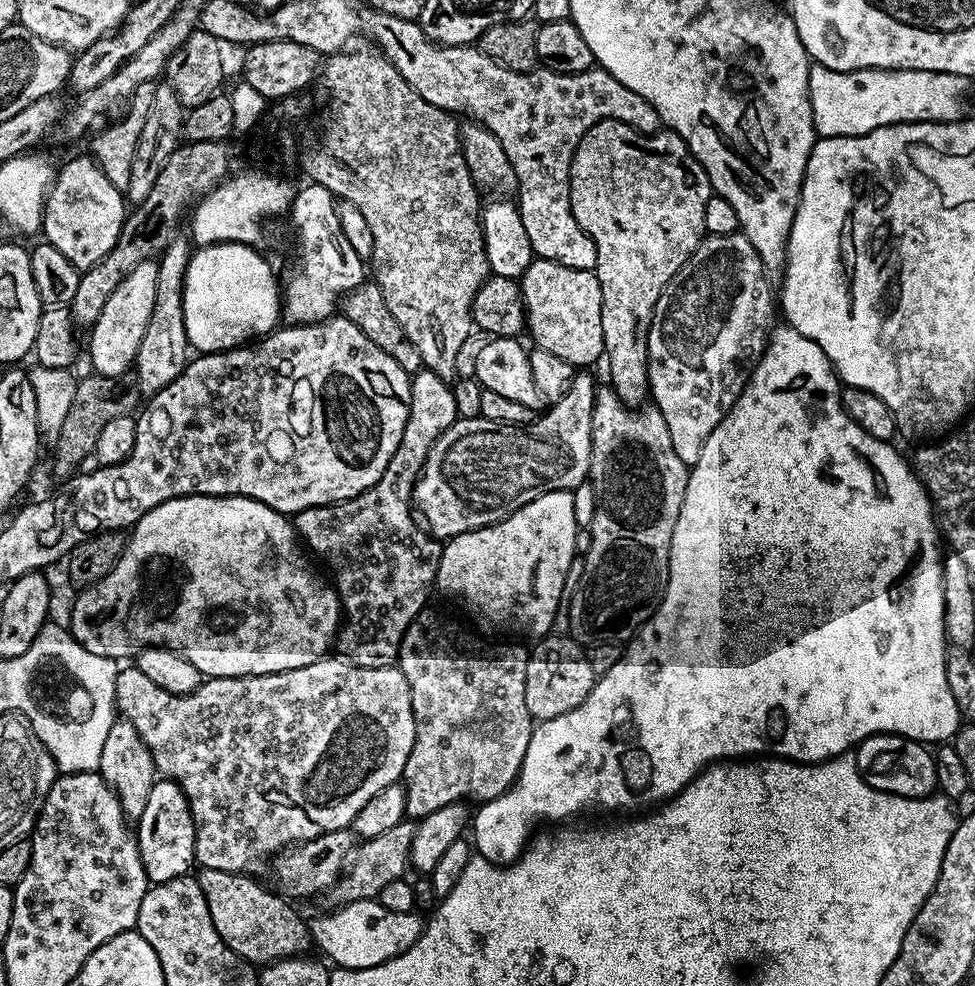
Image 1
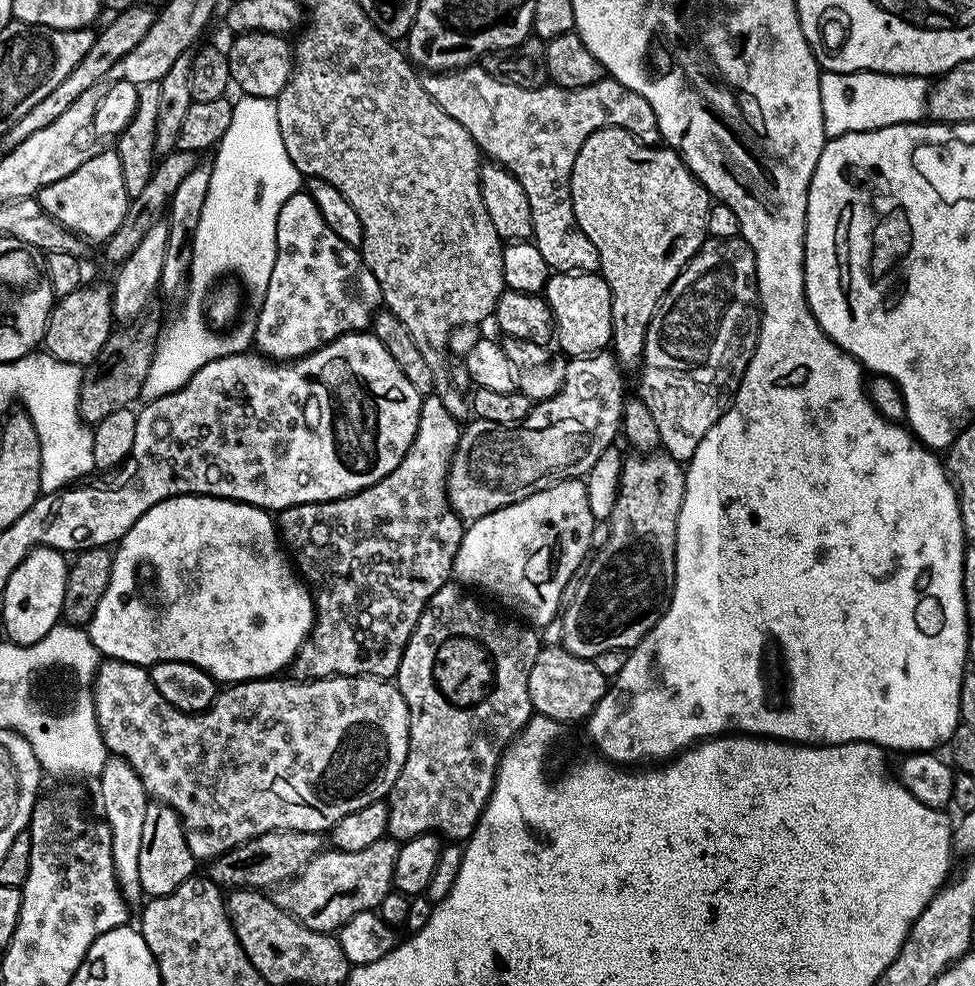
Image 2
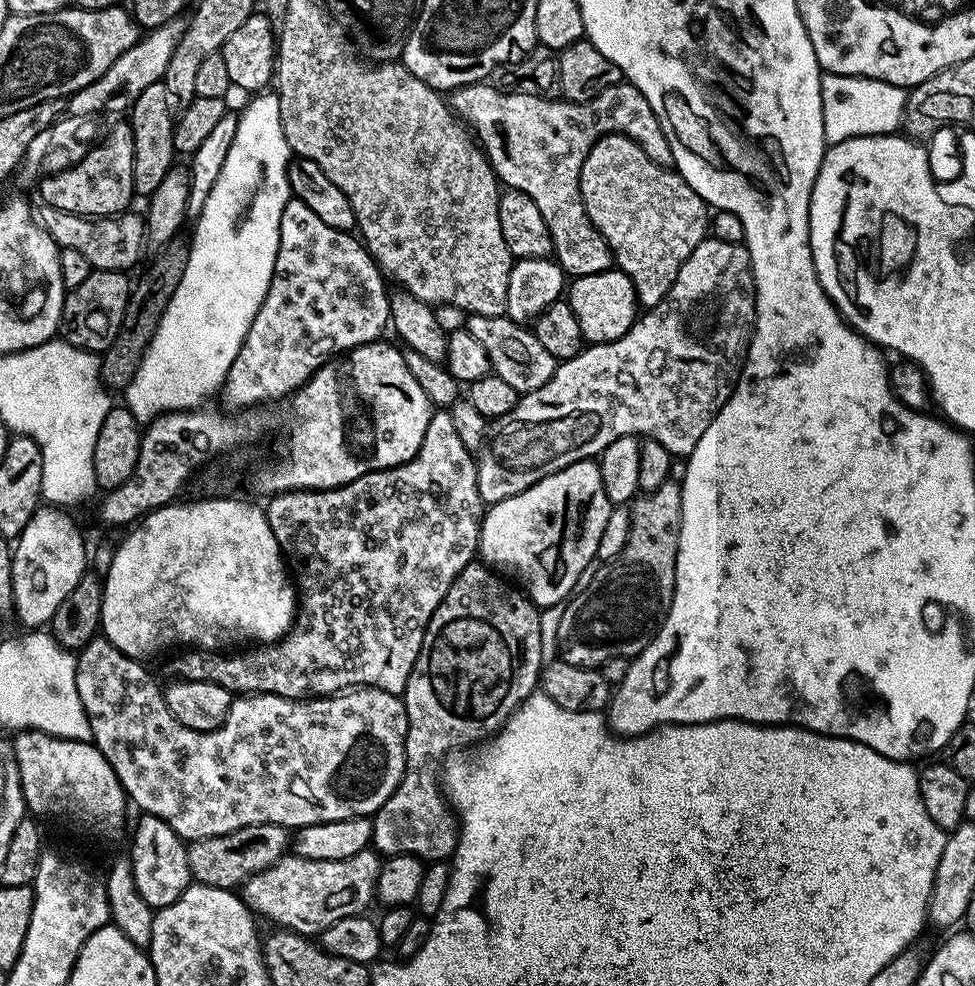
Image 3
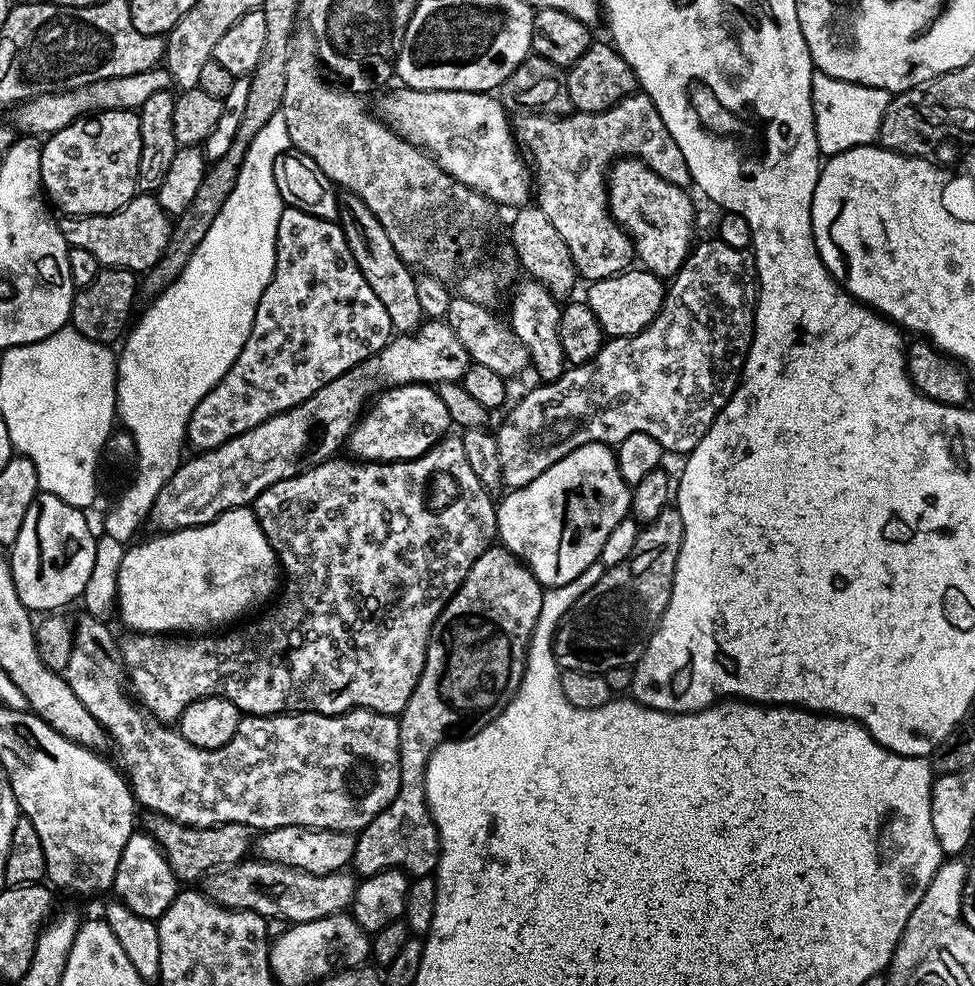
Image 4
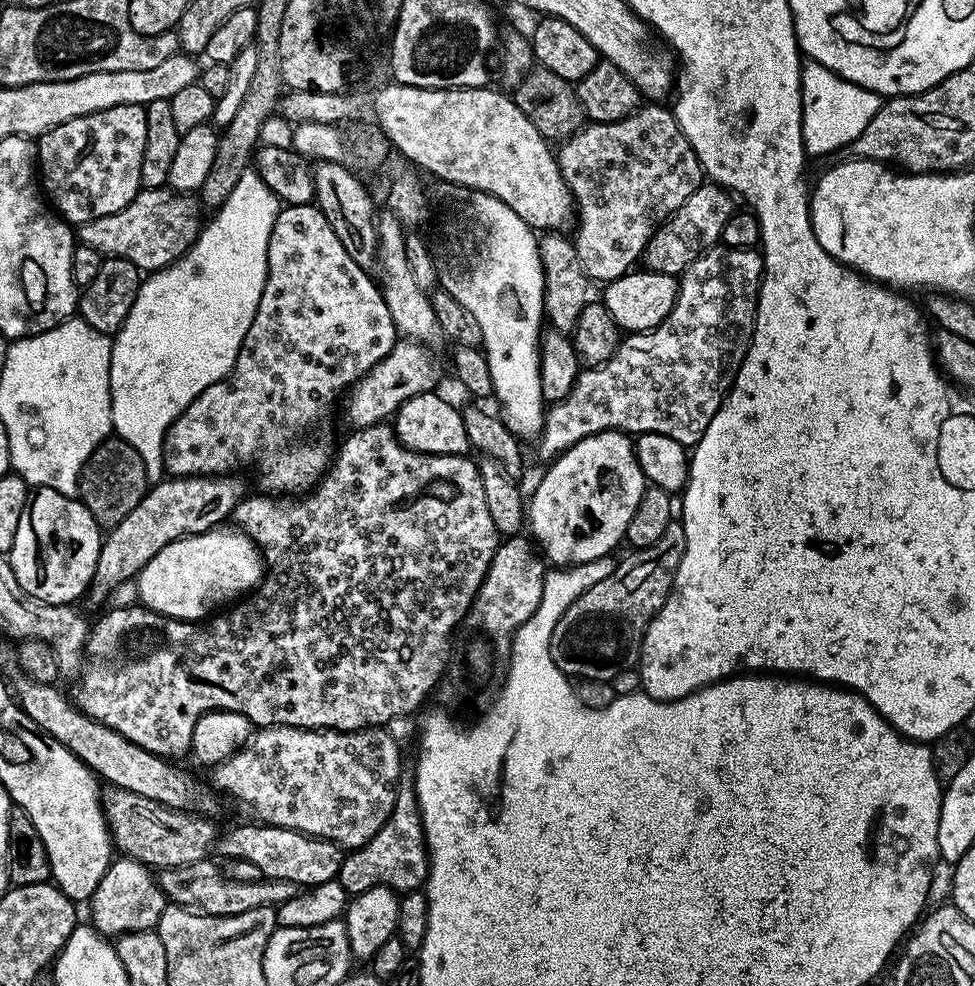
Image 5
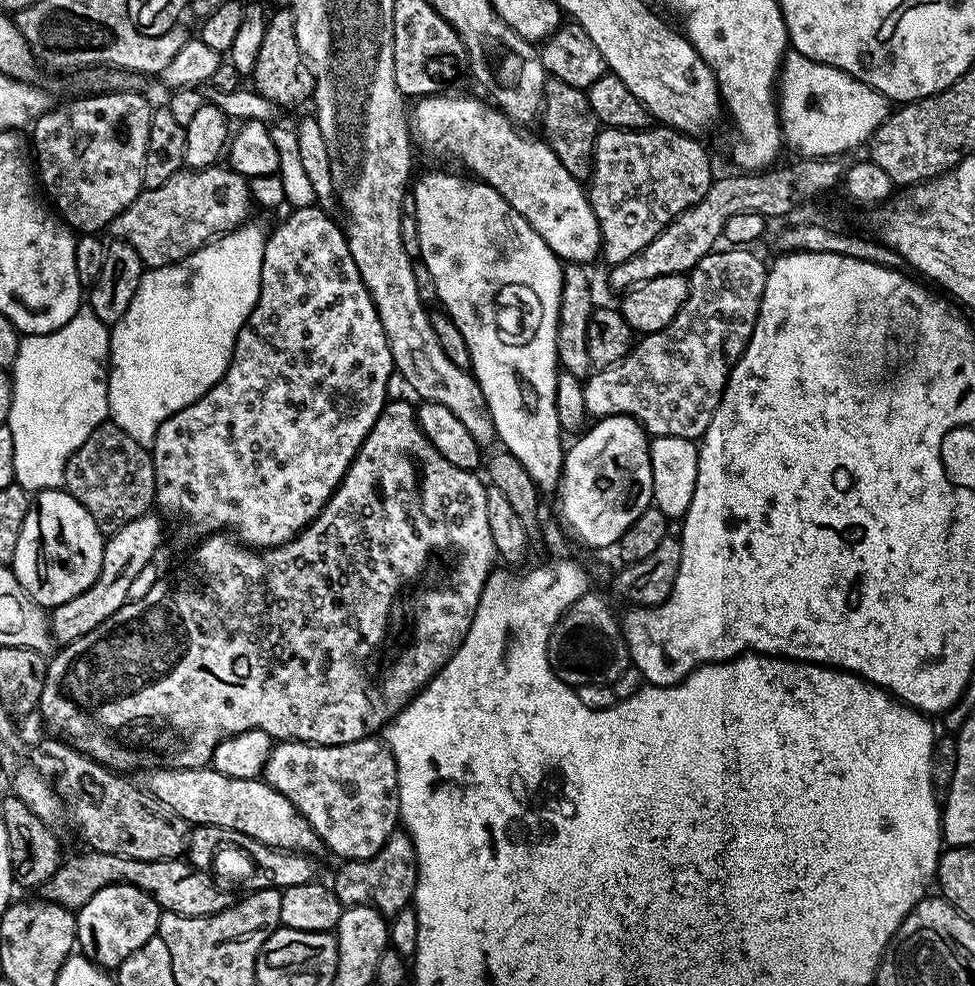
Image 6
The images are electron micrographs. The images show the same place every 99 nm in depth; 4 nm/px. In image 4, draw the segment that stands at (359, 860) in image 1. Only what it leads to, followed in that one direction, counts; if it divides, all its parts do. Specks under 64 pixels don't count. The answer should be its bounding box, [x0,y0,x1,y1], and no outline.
[202,858,357,924]

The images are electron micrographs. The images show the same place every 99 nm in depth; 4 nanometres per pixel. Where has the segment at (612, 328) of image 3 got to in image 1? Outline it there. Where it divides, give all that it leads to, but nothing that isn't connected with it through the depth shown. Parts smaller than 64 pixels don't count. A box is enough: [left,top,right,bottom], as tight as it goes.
[518,259,604,366]

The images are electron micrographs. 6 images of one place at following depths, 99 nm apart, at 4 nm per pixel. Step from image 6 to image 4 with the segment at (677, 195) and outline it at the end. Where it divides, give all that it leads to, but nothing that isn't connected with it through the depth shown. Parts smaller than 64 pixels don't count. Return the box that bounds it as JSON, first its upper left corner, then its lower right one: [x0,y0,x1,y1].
[514,90,692,281]

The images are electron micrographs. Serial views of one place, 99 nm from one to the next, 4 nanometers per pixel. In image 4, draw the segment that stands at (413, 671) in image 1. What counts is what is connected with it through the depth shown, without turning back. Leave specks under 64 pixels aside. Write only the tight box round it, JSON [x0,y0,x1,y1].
[351,546,545,878]

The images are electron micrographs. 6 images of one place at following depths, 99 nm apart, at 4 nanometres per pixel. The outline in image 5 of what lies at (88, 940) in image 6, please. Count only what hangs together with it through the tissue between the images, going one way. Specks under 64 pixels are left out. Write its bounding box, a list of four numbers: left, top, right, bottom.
[90,855,166,938]

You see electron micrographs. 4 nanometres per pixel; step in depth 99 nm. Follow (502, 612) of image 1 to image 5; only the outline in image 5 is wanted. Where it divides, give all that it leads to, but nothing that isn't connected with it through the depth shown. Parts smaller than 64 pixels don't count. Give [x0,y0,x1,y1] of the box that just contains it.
[526,432,646,566]

